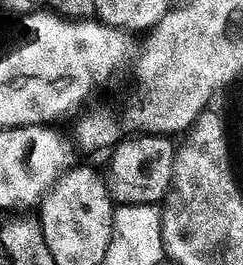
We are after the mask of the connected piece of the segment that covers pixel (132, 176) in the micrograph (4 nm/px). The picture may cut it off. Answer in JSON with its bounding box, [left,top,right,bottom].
[105,135,178,206]

